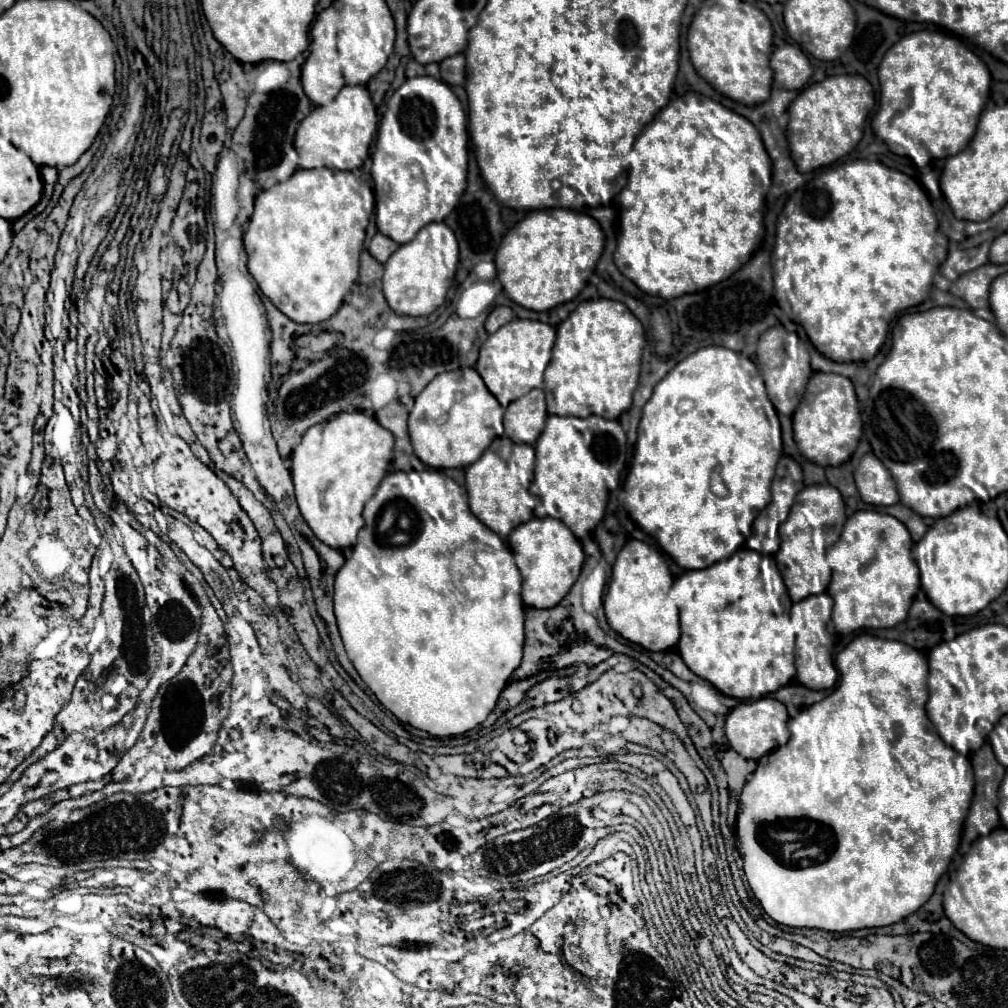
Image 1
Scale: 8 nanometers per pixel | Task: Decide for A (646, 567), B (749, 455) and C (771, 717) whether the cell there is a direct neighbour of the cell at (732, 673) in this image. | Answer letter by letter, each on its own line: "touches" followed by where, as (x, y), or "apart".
A: touches (676, 607)
B: touches (715, 562)
C: touches (756, 699)

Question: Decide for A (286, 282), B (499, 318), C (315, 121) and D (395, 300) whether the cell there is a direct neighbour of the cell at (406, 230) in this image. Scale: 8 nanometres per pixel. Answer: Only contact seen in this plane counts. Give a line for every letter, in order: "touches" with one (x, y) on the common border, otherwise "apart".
A: touches (374, 198)
B: apart
C: touches (372, 144)
D: touches (420, 229)

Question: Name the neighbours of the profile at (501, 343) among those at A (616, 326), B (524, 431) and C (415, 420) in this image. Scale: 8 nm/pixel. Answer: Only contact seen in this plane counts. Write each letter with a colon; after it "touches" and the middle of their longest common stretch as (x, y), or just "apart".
A: touches (550, 357)
B: touches (524, 394)
C: touches (488, 388)

